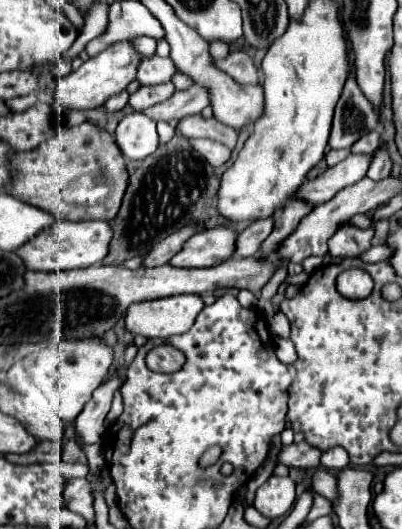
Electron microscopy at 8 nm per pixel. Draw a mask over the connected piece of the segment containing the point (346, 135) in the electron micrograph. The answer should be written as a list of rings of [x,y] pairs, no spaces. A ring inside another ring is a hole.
[[[353,76],[347,78],[341,98],[335,106],[329,146],[331,148],[351,148],[355,140],[363,134],[371,132],[377,124],[377,116],[373,106],[367,102],[363,92],[359,90]]]

